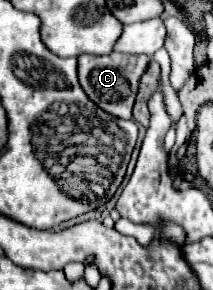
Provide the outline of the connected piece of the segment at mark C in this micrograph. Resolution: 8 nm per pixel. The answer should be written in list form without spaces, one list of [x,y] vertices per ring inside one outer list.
[[[82,54],[78,58],[78,80],[80,86],[84,88],[84,92],[88,94],[88,98],[102,108],[104,112],[122,118],[122,120],[130,120],[132,118],[132,104],[138,92],[138,80],[142,76],[142,72],[146,70],[150,62],[150,56],[138,56],[138,54],[106,54],[106,56],[94,56],[94,54]]]

